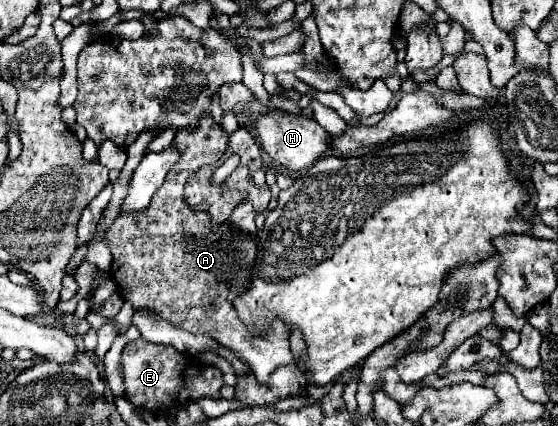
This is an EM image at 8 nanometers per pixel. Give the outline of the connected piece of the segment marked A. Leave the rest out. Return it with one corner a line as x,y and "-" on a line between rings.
209,113
201,117
201,125
195,127
195,131
177,131
175,141
179,143
181,159
169,171
153,203
149,203
145,211
133,213
133,219
121,211
105,233
113,255
109,275
135,311
145,309
153,317
193,335
217,335
219,345
231,349
233,355
253,371
257,383
267,383
273,369
293,365
295,357
289,351
289,333
281,319
271,321
267,335
255,337
249,335
245,323
237,319
237,311
233,309
233,299
251,287
257,237
235,229
229,221
217,227
205,211
189,209
183,197
187,177
203,163
221,159
227,149
227,139
229,135
217,127

